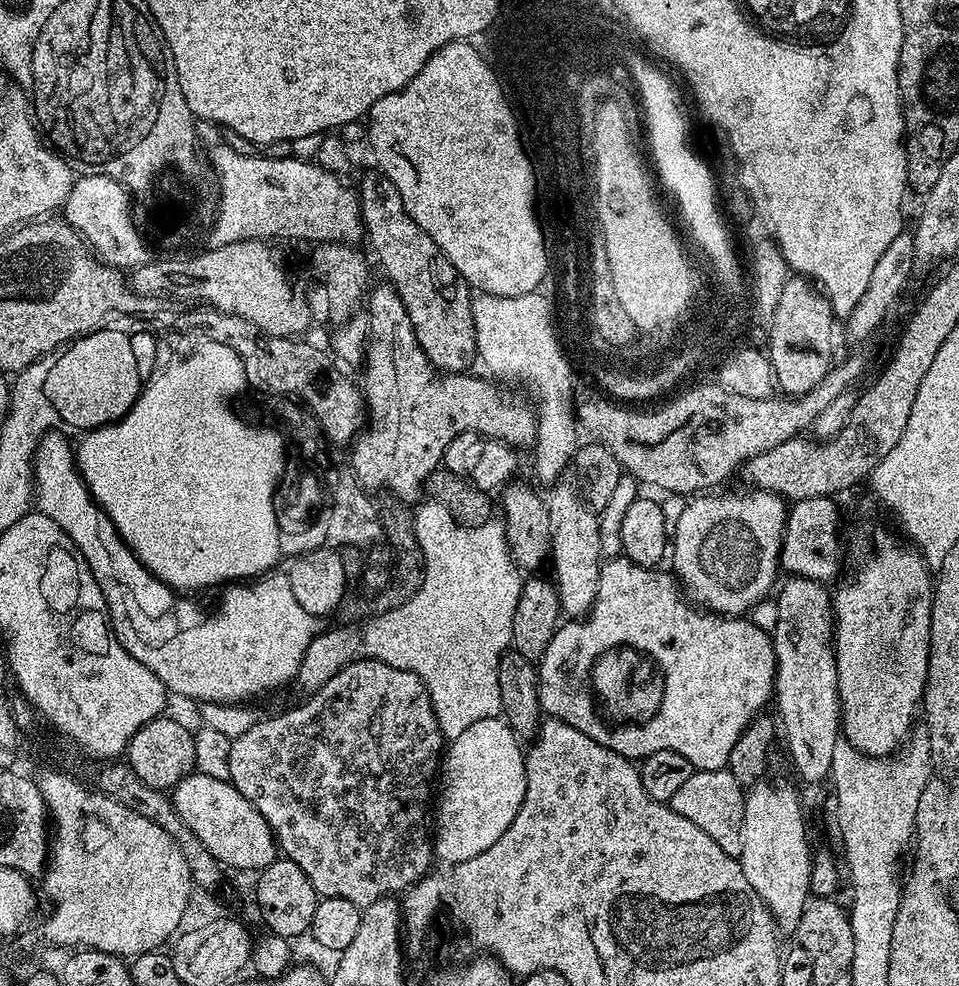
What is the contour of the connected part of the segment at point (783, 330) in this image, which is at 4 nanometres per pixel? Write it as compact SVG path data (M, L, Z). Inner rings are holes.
M793 275L782 289L782 296L770 313L772 329L768 332L766 355L772 364L774 384L785 397L805 396L828 376L832 357L832 302L813 281Z

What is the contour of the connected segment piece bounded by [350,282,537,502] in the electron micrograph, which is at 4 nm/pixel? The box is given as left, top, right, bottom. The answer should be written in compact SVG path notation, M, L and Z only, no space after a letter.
M387 282L373 287L366 296L366 319L368 321L368 347L362 391L366 405L366 427L355 437L352 448L350 469L357 482L369 493L393 492L400 502L413 502L421 499L425 491L428 476L435 468L441 467L444 451L455 442L456 436L463 432L481 432L484 438L510 444L517 450L532 446L536 442L537 413L528 408L520 400L515 400L499 383L491 379L483 380L473 374L438 374L436 368L428 361L418 338L414 334L414 326L410 322L410 314L406 314L406 306L402 306L402 298L395 288Z

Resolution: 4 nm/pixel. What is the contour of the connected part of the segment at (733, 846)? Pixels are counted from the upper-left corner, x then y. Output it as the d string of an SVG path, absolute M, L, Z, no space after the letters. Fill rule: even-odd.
M722 768L705 772L696 770L674 793L670 806L678 814L682 814L682 818L690 818L690 822L694 822L698 830L706 830L706 834L710 834L710 838L714 838L714 842L718 842L718 846L722 846L726 854L739 858L743 852L745 795L745 785L740 783L740 779L733 772Z

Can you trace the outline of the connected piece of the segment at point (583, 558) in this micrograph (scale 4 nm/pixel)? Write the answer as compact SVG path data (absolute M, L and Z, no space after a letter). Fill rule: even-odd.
M561 478L546 492L546 503L550 514L550 538L552 555L550 568L556 571L554 583L560 598L560 610L565 617L583 618L594 606L598 594L602 557L599 548L600 517L589 508L579 487L568 478Z

